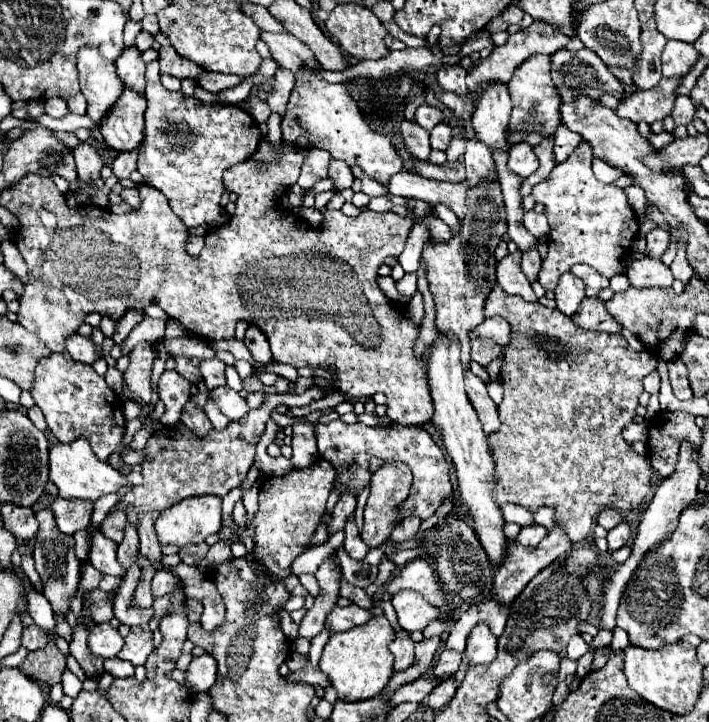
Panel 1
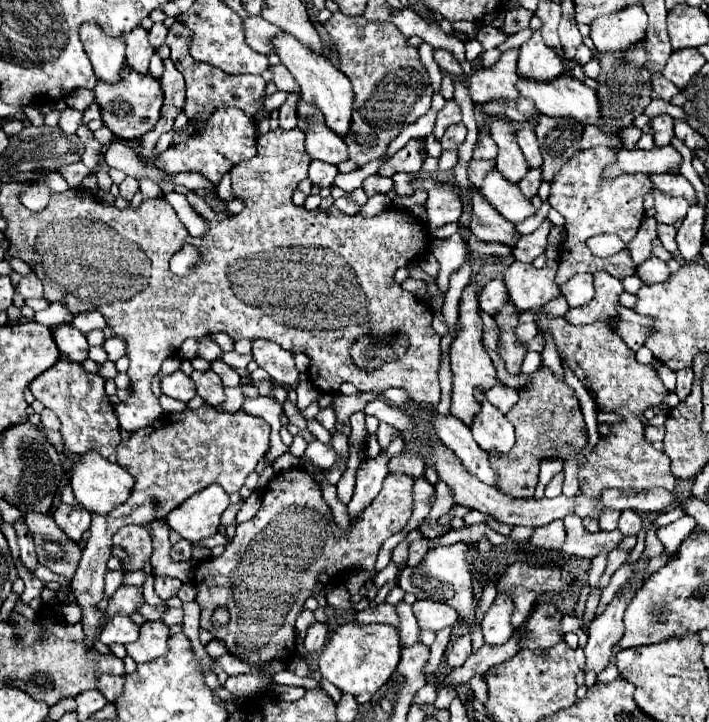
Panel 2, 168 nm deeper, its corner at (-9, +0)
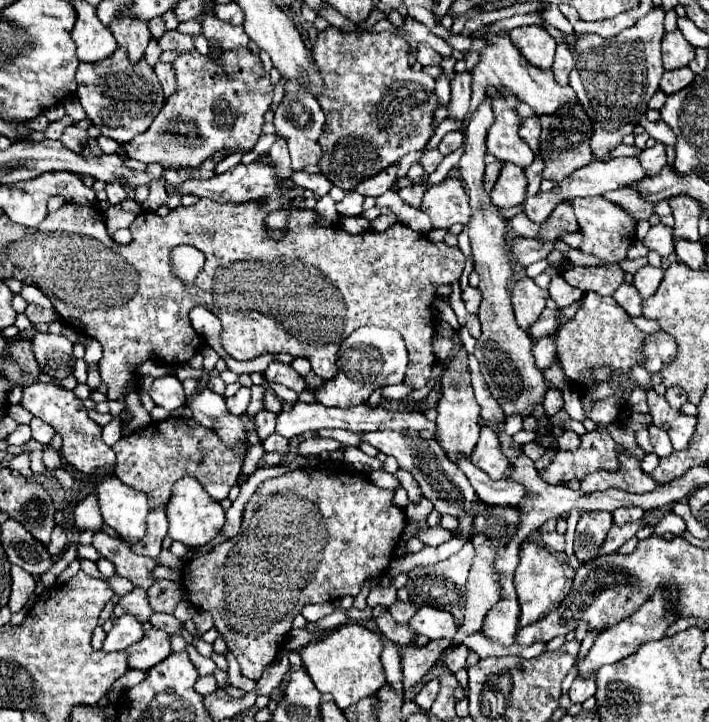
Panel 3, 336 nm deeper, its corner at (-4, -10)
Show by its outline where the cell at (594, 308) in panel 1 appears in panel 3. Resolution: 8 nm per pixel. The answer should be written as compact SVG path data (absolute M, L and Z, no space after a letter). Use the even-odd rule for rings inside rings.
M659 332L655 336L647 336L643 350L645 350L645 364L643 366L651 374L661 372L665 366L669 366L669 362L673 362L673 358L677 358L677 344L665 332Z

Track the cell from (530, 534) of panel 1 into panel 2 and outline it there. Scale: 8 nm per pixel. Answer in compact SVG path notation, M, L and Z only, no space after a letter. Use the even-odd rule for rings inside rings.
M554 520L550 524L534 528L534 532L530 536L530 542L534 546L538 546L538 548L546 548L546 550L556 548L558 550L562 546L562 542L564 542L564 536L566 536L566 532L564 532L562 520Z

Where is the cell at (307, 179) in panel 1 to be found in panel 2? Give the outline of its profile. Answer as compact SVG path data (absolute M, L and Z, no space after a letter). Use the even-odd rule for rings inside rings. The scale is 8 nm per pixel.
M312 160L308 178L312 180L312 186L316 186L316 188L330 188L336 174L338 174L338 168L334 164L326 164L322 160Z

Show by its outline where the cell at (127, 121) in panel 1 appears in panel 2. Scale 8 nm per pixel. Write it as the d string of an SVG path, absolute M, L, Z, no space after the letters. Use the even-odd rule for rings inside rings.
M132 68L122 70L122 80L118 84L106 84L98 82L94 88L96 102L102 110L102 120L104 124L112 130L114 136L122 140L134 140L150 132L160 116L160 106L162 106L162 90L160 82L154 80L150 74L138 74Z

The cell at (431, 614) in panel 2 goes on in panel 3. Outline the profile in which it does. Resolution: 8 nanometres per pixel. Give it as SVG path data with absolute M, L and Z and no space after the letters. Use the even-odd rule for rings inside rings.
M421 606L409 624L417 634L427 636L429 640L453 638L455 630L457 630L455 620L449 612L439 610L439 608L431 608L431 606Z

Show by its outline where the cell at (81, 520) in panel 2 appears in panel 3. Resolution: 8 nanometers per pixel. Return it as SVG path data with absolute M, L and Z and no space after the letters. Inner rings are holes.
M55 526L53 528L53 534L51 534L51 544L49 544L49 554L51 556L61 556L65 552L65 546L67 546L67 534L65 534L65 528L61 526Z

